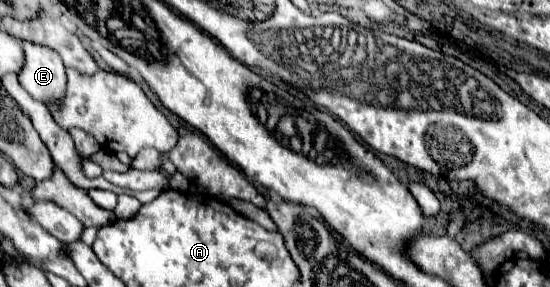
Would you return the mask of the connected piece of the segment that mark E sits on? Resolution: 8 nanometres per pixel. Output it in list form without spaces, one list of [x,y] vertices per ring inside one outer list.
[[[21,40],[25,64],[19,72],[19,84],[43,104],[61,100],[65,92],[65,66],[61,56],[43,44]]]

